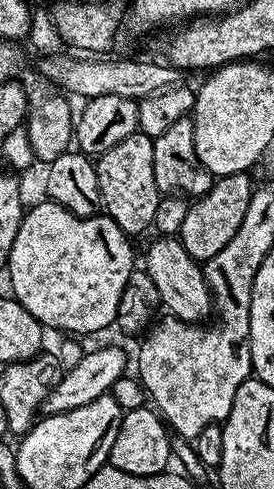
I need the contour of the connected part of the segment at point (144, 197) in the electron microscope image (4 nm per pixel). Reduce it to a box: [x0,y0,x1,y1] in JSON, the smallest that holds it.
[95,131,162,235]

